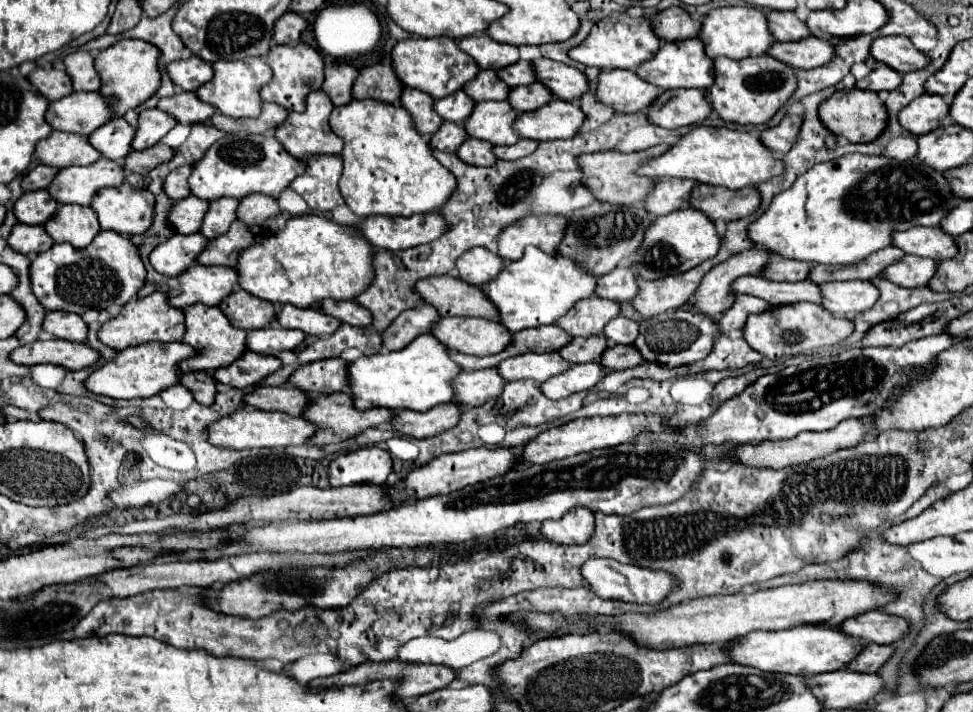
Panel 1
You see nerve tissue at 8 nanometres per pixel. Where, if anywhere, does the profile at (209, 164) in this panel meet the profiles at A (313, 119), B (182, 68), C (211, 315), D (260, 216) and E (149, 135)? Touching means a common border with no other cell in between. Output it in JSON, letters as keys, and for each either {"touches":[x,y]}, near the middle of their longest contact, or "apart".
{"A":{"touches":[286,149]},"B":"apart","C":"apart","D":{"touches":[260,193]},"E":"apart"}

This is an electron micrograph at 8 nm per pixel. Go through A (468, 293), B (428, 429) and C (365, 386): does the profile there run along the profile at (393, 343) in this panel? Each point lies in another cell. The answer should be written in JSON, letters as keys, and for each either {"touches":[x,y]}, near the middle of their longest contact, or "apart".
{"A":{"touches":[434,306]},"B":"apart","C":{"touches":[408,343]}}

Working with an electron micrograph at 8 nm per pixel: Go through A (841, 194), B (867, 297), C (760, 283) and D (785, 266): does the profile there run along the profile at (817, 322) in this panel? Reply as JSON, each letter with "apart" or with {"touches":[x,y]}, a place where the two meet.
{"A":"apart","B":{"touches":[831,311]},"C":{"touches":[795,303]},"D":"apart"}

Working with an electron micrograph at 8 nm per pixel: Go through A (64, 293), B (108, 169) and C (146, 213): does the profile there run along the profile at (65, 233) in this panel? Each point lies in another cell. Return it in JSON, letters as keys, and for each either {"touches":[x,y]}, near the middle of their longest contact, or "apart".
{"A":{"touches":[74,245]},"B":{"touches":[75,203]},"C":{"touches":[97,216]}}

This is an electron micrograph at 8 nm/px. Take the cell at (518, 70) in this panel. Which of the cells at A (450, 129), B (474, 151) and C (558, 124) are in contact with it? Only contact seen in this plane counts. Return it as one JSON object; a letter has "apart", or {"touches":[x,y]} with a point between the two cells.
{"A":"apart","B":"apart","C":"apart"}

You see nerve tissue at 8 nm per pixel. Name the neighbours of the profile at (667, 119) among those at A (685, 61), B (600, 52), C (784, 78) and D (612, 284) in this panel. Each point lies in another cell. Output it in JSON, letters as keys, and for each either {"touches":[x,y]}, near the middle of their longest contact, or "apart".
{"A":{"touches":[685,88]},"B":"apart","C":{"touches":[709,101]},"D":"apart"}

